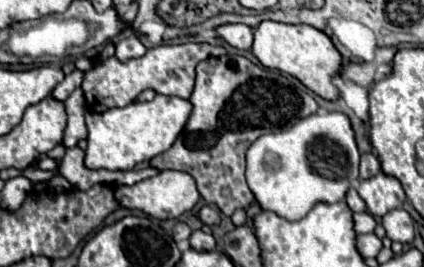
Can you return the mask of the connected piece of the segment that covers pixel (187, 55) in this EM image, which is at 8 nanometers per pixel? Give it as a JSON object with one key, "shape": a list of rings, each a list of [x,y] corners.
{"shape":[[[172,44],[172,46],[156,46],[150,48],[142,58],[132,58],[128,62],[120,62],[116,56],[110,58],[96,58],[94,66],[84,74],[82,90],[86,98],[86,106],[90,112],[106,112],[116,106],[128,106],[136,100],[142,90],[156,90],[158,94],[190,98],[194,88],[194,68],[198,62],[214,56],[222,56],[226,50],[222,46],[210,44]]]}

